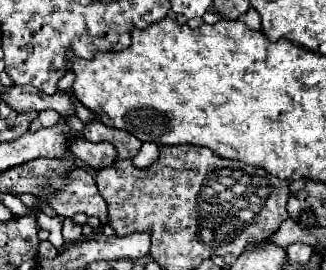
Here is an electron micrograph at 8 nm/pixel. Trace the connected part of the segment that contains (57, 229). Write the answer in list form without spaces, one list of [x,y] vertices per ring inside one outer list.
[[[37,213],[39,217],[39,225],[41,229],[47,229],[51,235],[49,235],[49,241],[59,249],[65,249],[65,241],[61,237],[61,219],[59,217],[49,217],[45,213]]]

